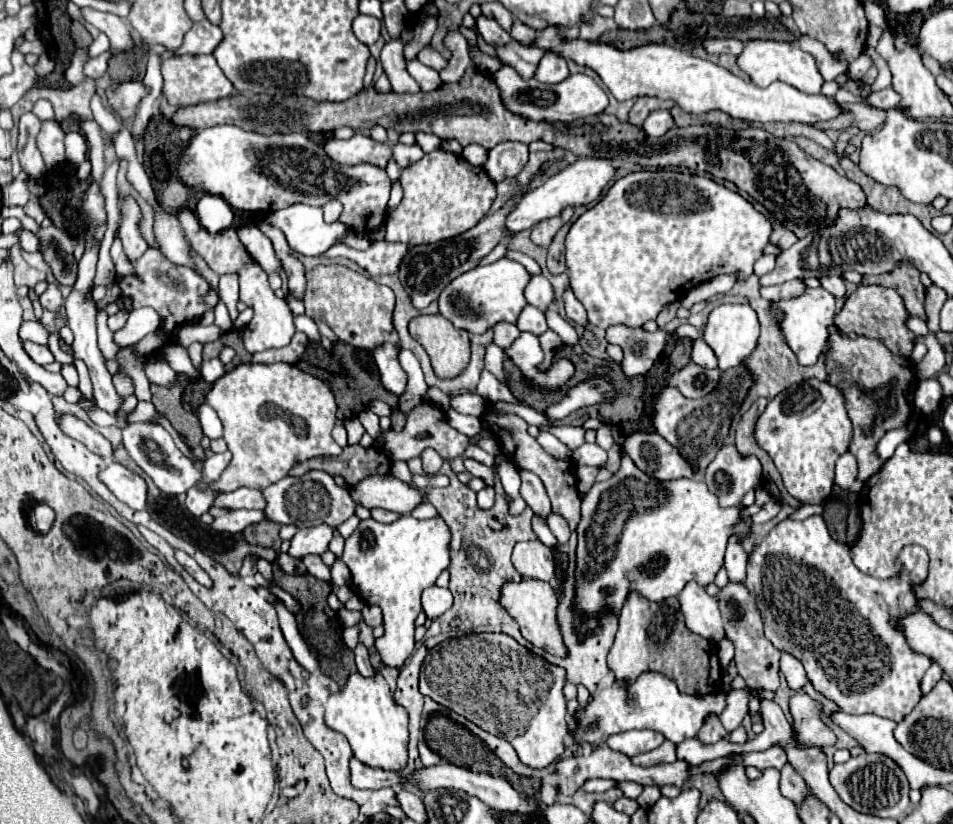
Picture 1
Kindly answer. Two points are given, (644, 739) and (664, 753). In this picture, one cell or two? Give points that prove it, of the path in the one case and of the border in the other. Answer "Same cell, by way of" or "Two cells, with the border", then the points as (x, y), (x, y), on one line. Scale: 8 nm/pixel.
Two cells, with the border (631, 759), (639, 754), (651, 752), (651, 750), (659, 748), (666, 739)

